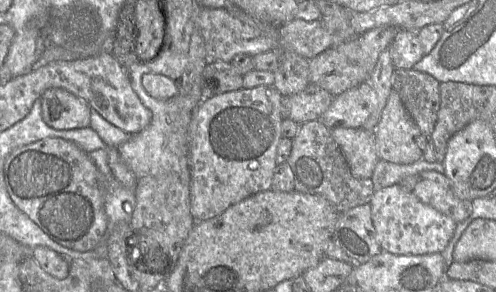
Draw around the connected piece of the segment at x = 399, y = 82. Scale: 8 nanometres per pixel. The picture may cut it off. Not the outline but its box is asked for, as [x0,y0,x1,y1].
[392,69,440,135]

